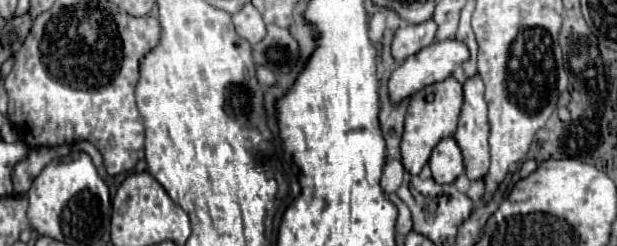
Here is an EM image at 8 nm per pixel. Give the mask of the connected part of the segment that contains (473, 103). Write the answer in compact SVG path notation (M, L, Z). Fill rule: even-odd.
M474 76L464 82L464 106L458 122L458 130L454 140L458 142L466 176L470 180L480 180L486 176L490 166L490 150L488 150L488 108L484 100L484 84L480 76Z

